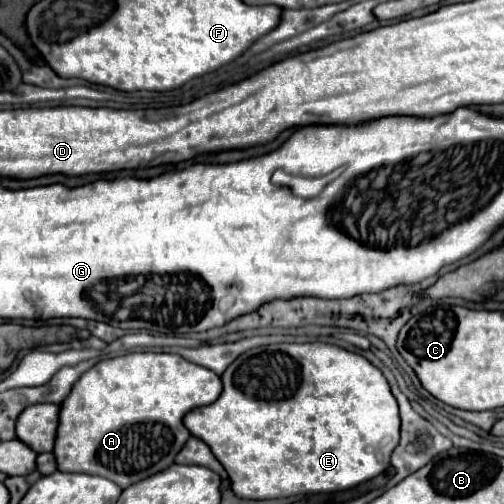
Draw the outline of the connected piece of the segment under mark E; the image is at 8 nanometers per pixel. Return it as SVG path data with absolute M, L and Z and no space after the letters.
M277 343L277 345L265 345L265 347L249 349L243 355L239 355L227 367L227 371L225 371L225 375L221 375L221 379L223 379L221 397L215 403L207 405L207 407L197 407L197 409L189 411L183 419L183 423L185 423L185 427L189 429L191 435L195 435L197 439L203 439L211 447L213 455L219 459L219 463L229 473L231 489L237 497L243 497L243 499L277 499L277 497L291 497L291 495L335 493L335 491L351 489L359 483L365 483L365 481L377 477L379 473L383 473L389 467L391 453L399 443L399 427L401 427L399 407L397 407L397 401L391 393L391 387L389 387L385 375L371 361L367 361L363 355L357 355L357 353L351 353L347 349L327 345L327 343L305 343L305 345Z

